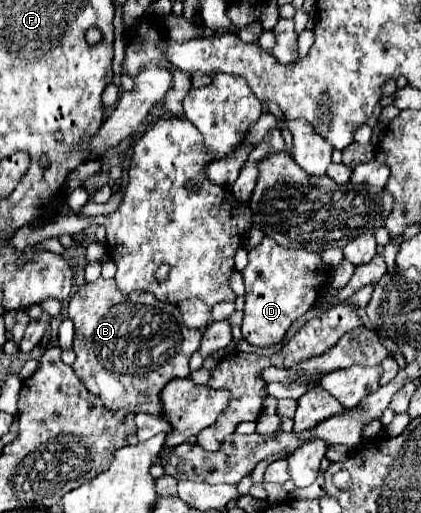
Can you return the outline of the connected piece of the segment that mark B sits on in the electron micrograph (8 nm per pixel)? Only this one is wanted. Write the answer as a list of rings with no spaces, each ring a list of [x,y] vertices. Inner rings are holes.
[[[98,278],[90,284],[84,284],[70,300],[70,320],[74,322],[74,372],[86,390],[98,396],[108,410],[128,410],[132,414],[146,412],[160,418],[162,402],[160,390],[174,378],[188,378],[190,356],[198,350],[202,332],[190,330],[180,320],[180,310],[174,304],[160,302],[148,292],[120,294],[114,280]]]

